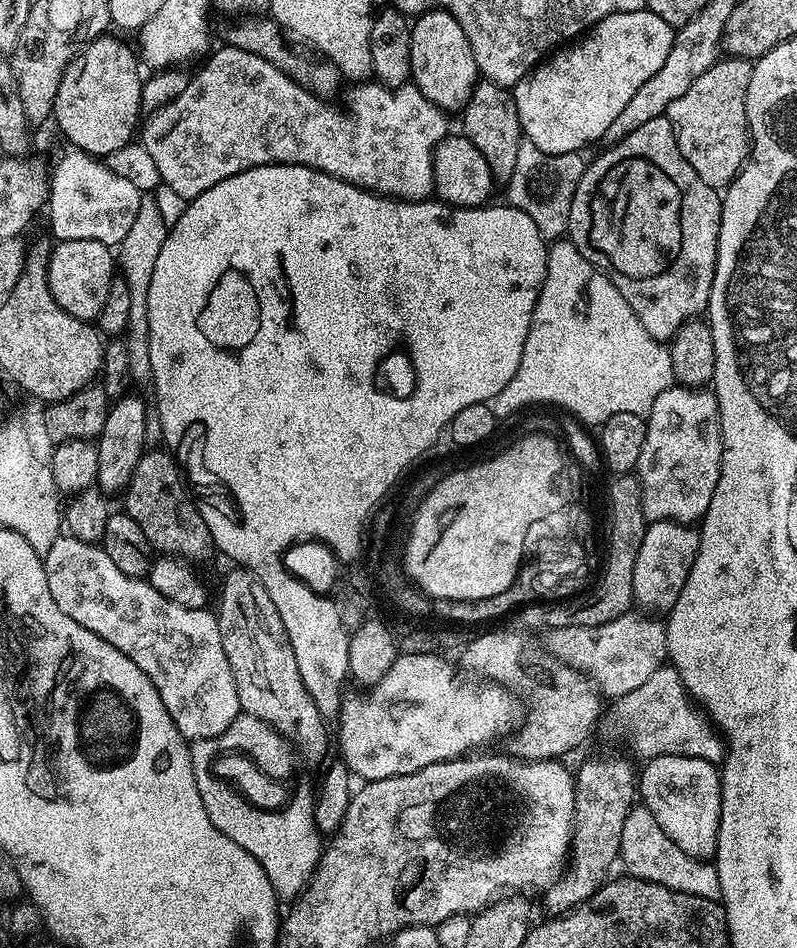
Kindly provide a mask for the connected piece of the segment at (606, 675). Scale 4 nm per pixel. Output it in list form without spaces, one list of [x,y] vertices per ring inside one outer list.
[[[636,610],[624,612],[610,622],[602,622],[602,626],[549,628],[546,635],[548,651],[563,664],[569,664],[588,677],[604,698],[625,696],[630,690],[638,690],[638,686],[648,681],[654,670],[665,667],[668,660],[665,621]]]

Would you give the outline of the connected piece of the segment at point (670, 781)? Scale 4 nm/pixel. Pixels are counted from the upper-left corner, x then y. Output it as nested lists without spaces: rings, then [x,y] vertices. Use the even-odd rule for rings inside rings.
[[[656,756],[638,772],[638,796],[666,838],[686,855],[707,861],[716,855],[720,825],[720,768],[702,758]]]

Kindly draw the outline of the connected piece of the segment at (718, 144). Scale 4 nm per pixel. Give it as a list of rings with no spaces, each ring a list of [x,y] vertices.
[[[739,58],[717,60],[714,66],[710,66],[710,70],[706,70],[706,74],[702,74],[702,78],[694,81],[690,90],[686,90],[686,94],[682,94],[682,98],[674,98],[674,102],[670,102],[666,113],[676,135],[678,150],[682,150],[682,158],[686,158],[690,166],[694,166],[698,178],[702,178],[706,186],[717,190],[727,189],[743,168],[745,160],[750,156],[750,133],[746,118],[746,86],[750,86],[752,65],[753,61]]]

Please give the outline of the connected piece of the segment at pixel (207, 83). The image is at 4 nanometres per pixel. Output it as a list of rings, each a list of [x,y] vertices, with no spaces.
[[[220,46],[220,49],[216,53],[214,52],[203,61],[203,64],[205,63],[204,69],[197,76],[193,75],[189,79],[186,90],[182,90],[182,94],[178,94],[178,98],[174,98],[174,102],[170,102],[165,108],[160,108],[158,111],[151,113],[147,117],[148,121],[145,119],[142,124],[142,136],[144,132],[142,143],[146,154],[150,154],[150,158],[154,158],[154,162],[158,166],[161,184],[165,184],[173,189],[184,200],[189,201],[198,198],[198,194],[210,190],[210,186],[218,186],[218,182],[222,182],[234,174],[245,172],[258,166],[266,166],[267,164],[301,164],[307,168],[313,168],[319,172],[330,174],[339,180],[350,182],[359,188],[365,188],[368,192],[376,192],[380,196],[394,196],[397,200],[429,199],[430,193],[434,188],[432,183],[432,152],[430,149],[436,149],[449,136],[449,117],[438,106],[434,106],[434,102],[430,102],[425,98],[417,90],[415,84],[409,82],[403,84],[400,88],[391,89],[379,82],[357,83],[353,87],[356,89],[348,96],[348,112],[343,112],[342,109],[335,108],[332,105],[335,103],[315,96],[313,92],[306,90],[286,74],[282,74],[282,70],[278,70],[270,62],[266,62],[266,58],[262,58],[258,54],[246,54],[246,50],[238,50],[237,48],[227,46]]]

